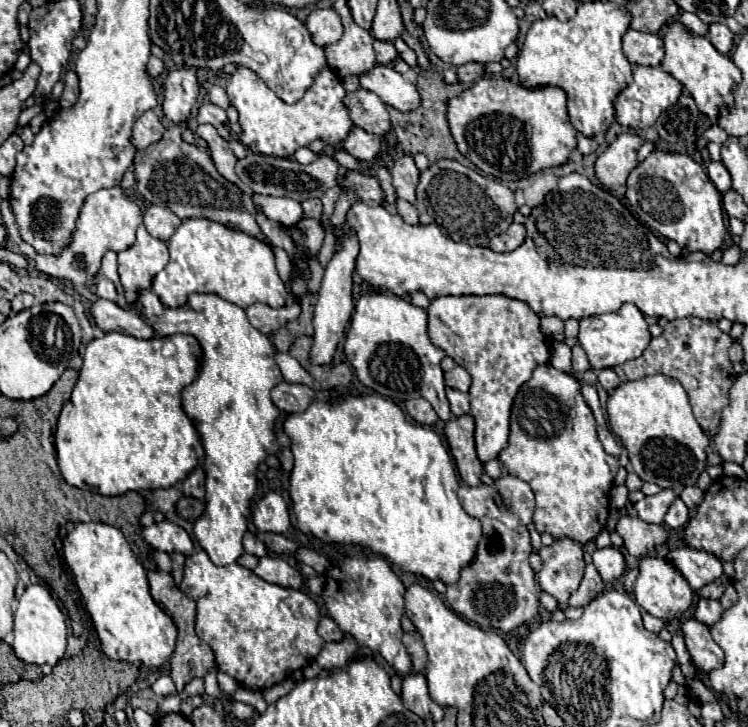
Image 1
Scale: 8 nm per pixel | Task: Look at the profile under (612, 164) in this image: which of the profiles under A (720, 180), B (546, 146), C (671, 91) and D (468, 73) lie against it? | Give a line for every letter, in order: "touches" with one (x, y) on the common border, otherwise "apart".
A: apart
B: apart
C: touches (631, 129)
D: apart

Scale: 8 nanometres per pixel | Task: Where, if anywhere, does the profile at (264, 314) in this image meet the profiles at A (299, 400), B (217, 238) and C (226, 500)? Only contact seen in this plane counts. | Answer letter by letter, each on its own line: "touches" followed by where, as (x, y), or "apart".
A: apart
B: touches (267, 305)
C: touches (254, 326)

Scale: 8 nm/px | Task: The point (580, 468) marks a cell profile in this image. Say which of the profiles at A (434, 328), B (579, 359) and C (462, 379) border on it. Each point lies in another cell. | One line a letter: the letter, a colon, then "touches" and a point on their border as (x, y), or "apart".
A: touches (512, 405)
B: touches (575, 376)
C: apart

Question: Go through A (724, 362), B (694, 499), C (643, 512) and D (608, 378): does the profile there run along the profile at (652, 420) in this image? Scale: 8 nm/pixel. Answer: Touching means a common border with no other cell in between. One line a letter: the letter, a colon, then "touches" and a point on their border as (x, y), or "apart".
A: touches (683, 389)
B: touches (686, 487)
C: touches (672, 489)
D: touches (615, 389)

